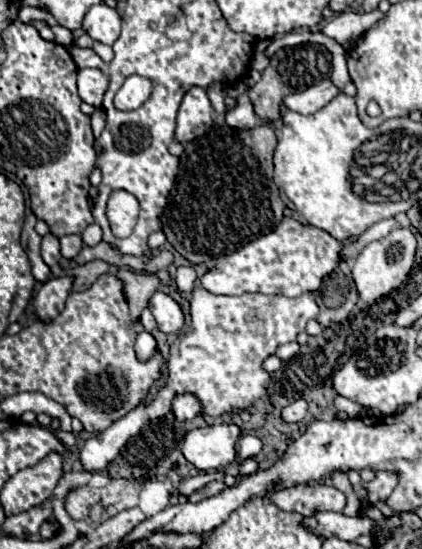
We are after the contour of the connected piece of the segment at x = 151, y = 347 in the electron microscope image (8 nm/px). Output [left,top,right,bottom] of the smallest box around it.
[135,332,155,360]

